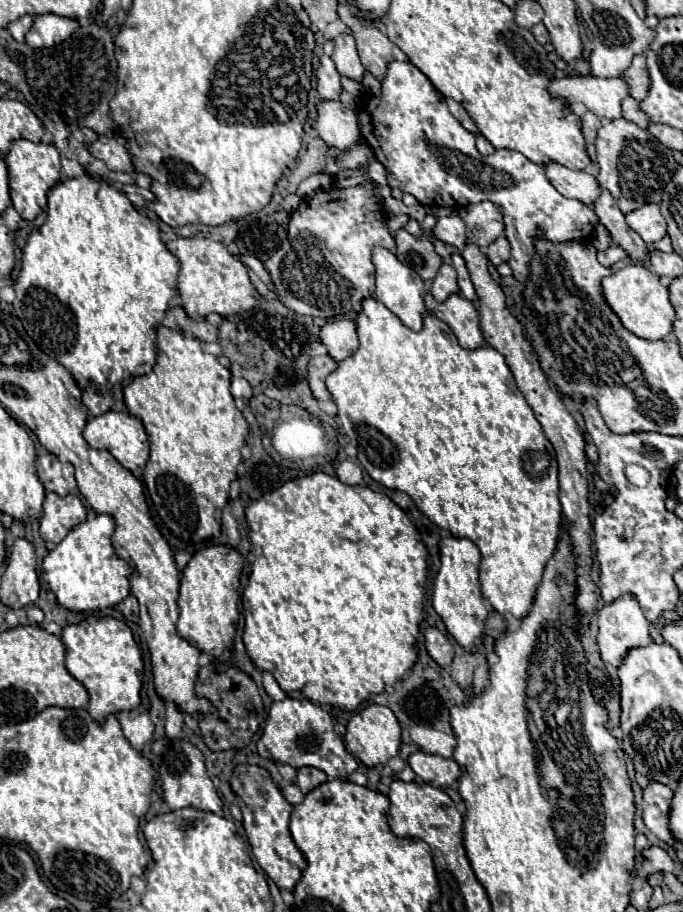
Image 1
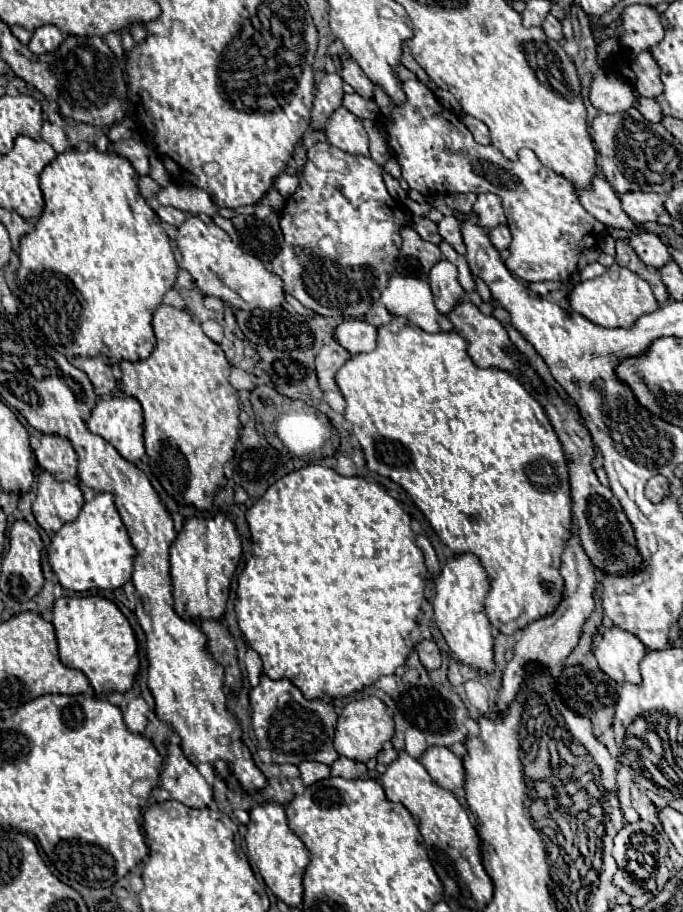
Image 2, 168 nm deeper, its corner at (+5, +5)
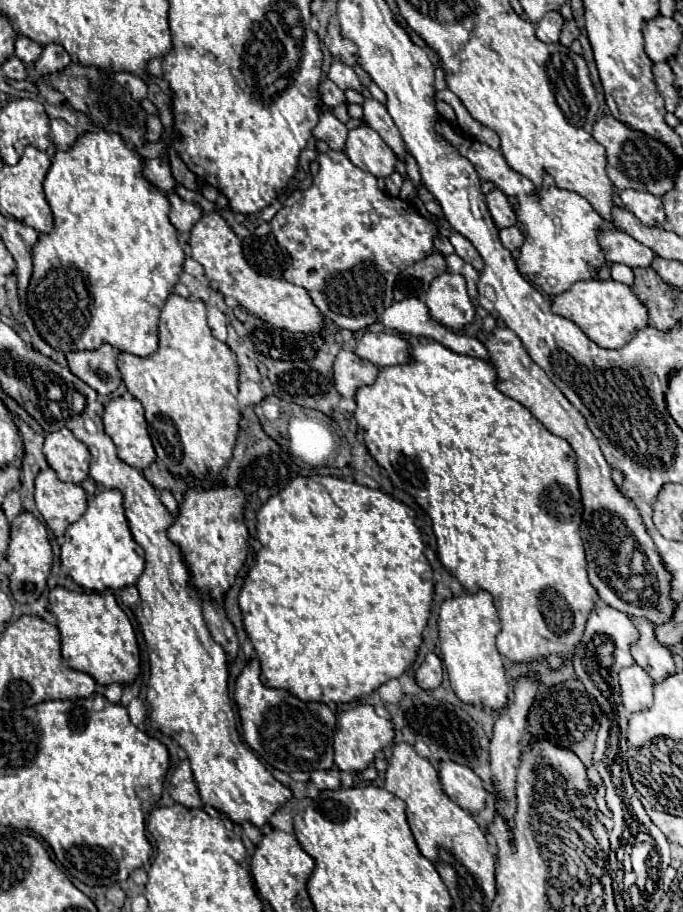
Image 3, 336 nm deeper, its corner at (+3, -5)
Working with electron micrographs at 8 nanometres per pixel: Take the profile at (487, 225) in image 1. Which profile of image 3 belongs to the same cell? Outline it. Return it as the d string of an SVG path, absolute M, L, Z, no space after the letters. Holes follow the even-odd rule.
M490 191L486 195L486 205L488 205L488 211L496 223L498 229L504 229L504 227L510 227L516 223L516 215L514 215L514 209L510 207L508 203L508 197L500 191Z

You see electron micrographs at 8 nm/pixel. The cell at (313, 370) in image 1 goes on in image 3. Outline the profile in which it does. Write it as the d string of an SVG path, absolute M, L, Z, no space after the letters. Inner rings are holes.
M344 349L336 355L336 361L332 365L334 387L346 399L352 399L358 387L370 385L376 379L376 373L378 373L376 365Z

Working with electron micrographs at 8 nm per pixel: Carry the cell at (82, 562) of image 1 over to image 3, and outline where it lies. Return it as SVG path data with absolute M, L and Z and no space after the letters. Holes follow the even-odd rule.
M116 489L102 491L88 503L86 513L66 529L60 551L66 575L84 591L116 591L126 585L134 585L144 571L144 551L128 529L122 493Z

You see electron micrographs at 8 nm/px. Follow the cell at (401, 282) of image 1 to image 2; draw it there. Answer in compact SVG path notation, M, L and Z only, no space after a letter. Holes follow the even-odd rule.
M390 275L390 283L380 301L392 315L404 317L428 333L454 331L452 321L434 307L432 291L426 281Z

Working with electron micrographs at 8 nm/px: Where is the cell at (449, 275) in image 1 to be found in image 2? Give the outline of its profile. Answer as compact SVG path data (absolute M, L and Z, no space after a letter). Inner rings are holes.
M442 259L438 261L430 275L428 275L428 283L434 295L434 303L438 307L438 311L442 315L448 315L462 299L464 289L458 283L458 269L454 263Z

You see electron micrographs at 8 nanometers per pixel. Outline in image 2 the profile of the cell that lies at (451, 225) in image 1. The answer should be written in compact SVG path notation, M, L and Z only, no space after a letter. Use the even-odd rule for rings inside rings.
M454 215L444 217L444 219L438 223L438 229L440 229L442 239L448 241L460 255L466 253L466 247L464 247L464 241L462 241L462 233L460 233L460 225L458 225L458 219L456 219Z

